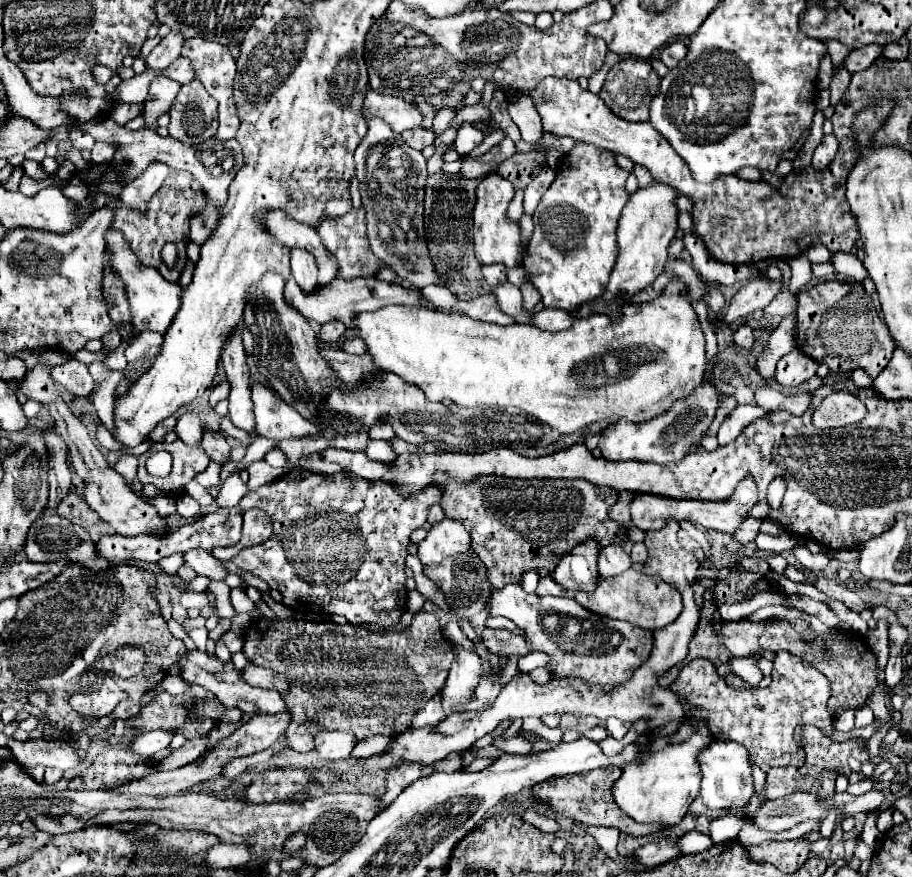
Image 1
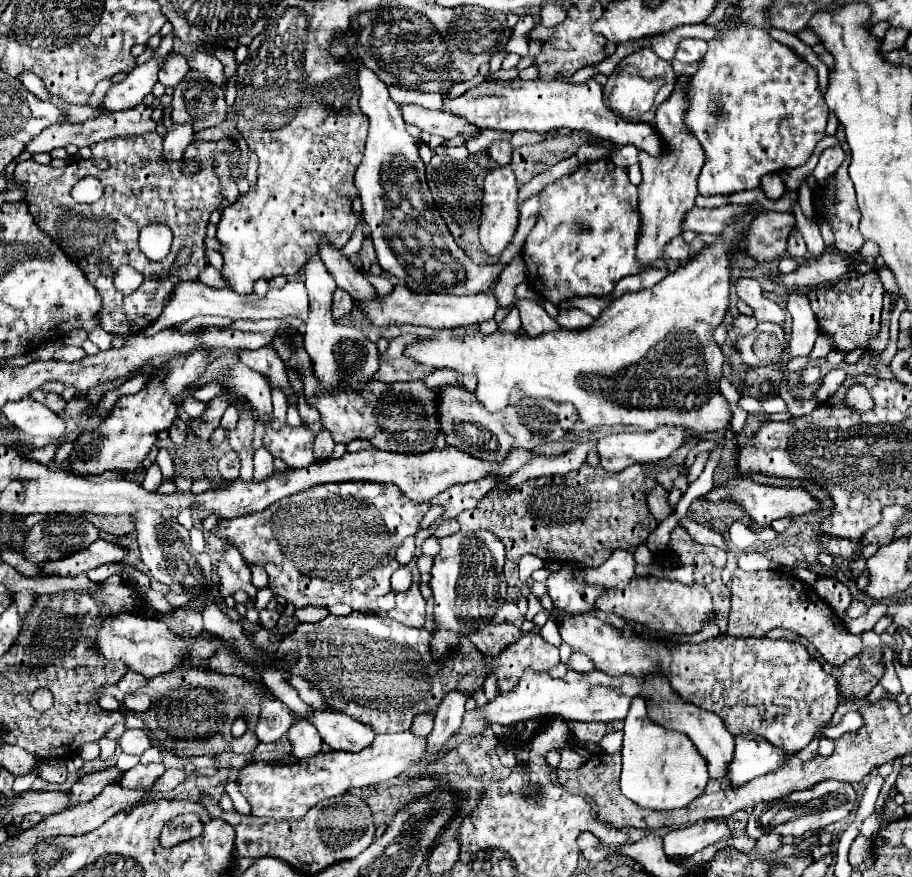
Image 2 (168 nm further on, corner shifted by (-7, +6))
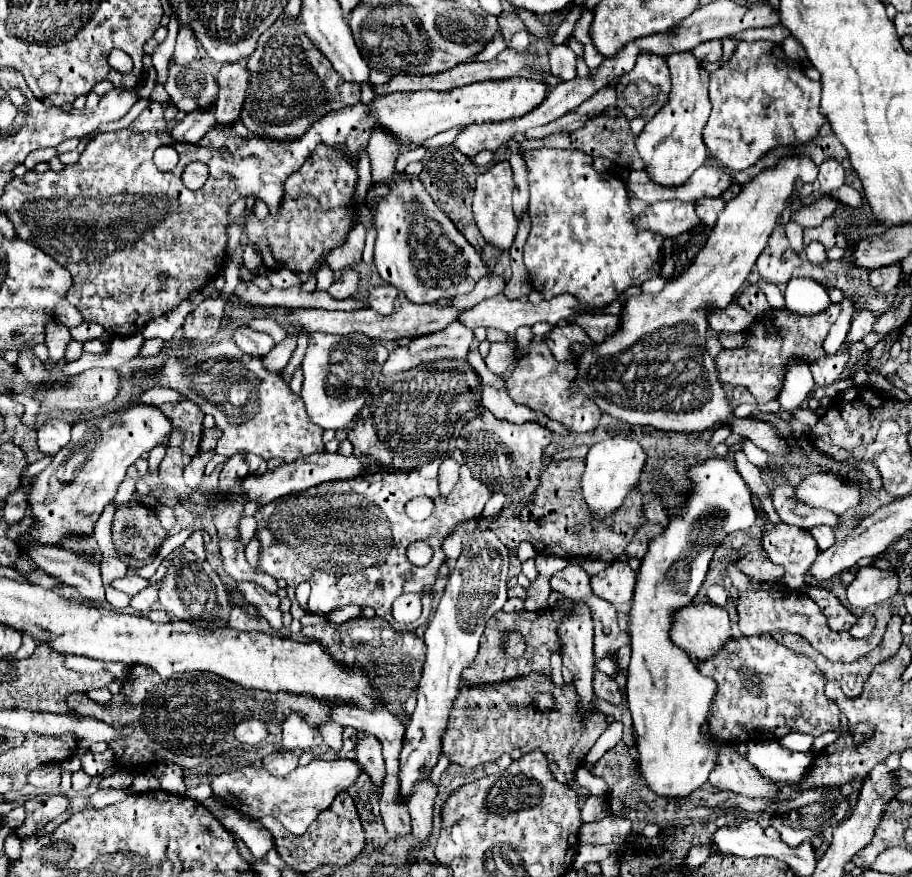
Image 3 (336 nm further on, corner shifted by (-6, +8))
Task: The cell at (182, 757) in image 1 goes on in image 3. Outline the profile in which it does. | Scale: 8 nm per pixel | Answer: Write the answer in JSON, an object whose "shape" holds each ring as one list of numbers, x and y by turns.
{"shape":[[101,789,97,793,93,793,89,797,89,807,93,809,103,809,107,807,109,803,115,803,115,801,121,801,127,797,127,789]]}

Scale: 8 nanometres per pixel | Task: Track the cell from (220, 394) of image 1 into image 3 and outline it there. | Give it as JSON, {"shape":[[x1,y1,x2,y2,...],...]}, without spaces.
{"shape":[[179,401,179,403,163,403,159,405,163,413,167,413,173,429,181,429,185,433,181,451,189,457,195,457,199,453,199,441,203,433,203,413,199,413,199,407,191,401]]}

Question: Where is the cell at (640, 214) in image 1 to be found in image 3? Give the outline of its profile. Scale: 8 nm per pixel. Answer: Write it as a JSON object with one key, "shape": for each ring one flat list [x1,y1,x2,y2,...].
{"shape":[[671,53,665,57,671,71,671,93,667,103,645,125,635,139,641,159,647,163,647,173,657,185,679,187,699,169,707,159,707,147,703,145,703,127,709,119,711,103,707,97,709,71,701,69,701,63,693,53]]}

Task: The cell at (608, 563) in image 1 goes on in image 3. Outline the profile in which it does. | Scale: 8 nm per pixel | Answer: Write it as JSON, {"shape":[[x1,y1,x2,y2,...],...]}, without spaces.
{"shape":[[615,561,611,567,591,577,593,593,613,605,629,603,633,597,633,587,635,573,629,569,625,561]]}

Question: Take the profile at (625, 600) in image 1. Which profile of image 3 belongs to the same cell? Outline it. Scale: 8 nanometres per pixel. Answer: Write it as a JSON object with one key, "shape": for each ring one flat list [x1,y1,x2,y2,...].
{"shape":[[691,603,687,609,675,613,675,625,671,629,673,641,685,649,685,653,697,661,707,661,713,655,717,655,727,641,731,639,731,625,729,625,729,615,723,607,711,605,711,603]]}

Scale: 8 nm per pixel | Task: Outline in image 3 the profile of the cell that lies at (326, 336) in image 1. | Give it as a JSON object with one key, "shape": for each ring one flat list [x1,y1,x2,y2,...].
{"shape":[[347,267,341,271,339,279,331,285,329,295,333,299,347,299,357,291,357,283,359,283,359,273,353,267]]}

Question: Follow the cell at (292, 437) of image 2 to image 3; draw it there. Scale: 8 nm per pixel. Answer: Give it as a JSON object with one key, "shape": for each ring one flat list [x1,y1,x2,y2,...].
{"shape":[[233,339,213,341,189,357,169,357,165,367,155,373,135,371,131,375,131,385,135,389,155,385,169,387,197,403,203,413,213,415,215,427,223,431,223,437,215,447,215,453,219,455,231,457,235,453,249,451,263,459,281,457,285,463,293,463,325,449,321,441,323,431,307,421,303,399,289,389,285,369,265,369,261,357,243,353]]}

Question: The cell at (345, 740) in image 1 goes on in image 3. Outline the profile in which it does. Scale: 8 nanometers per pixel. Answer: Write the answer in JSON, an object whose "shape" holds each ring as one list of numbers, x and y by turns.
{"shape":[[291,713,283,721,283,749,311,749,313,747,313,727,299,713]]}

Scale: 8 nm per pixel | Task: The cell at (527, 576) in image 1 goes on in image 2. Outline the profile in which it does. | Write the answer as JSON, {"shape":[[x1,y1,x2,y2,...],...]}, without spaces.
{"shape":[[524,555,520,559,520,583,528,583,530,575,536,569,540,569,540,567,544,567,544,561,540,557,536,557,536,555]]}

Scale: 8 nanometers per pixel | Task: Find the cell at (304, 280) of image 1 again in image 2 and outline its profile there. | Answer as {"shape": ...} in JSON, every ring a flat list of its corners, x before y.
{"shape":[[318,255,308,259,308,263,304,267,304,283,306,283,308,295,310,295,310,303,312,303,312,315,310,315,310,319,306,323,306,331,304,331,304,349,308,351,308,355,314,361,316,377,320,379,324,389,362,387,364,383,368,383,374,377,376,367,380,367,380,357,378,357,376,345,372,341,368,341,366,335,360,333,358,329,338,327,332,321,330,305,332,305,332,295,336,291,336,283,328,275,328,271]]}

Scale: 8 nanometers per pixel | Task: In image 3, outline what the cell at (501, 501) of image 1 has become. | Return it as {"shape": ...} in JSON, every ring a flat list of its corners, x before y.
{"shape":[[583,459,549,463,541,475,541,485,535,493,535,501,519,505,513,503,492,517,481,515,477,519,478,528,493,531,509,549,517,549,521,541,529,541,535,547,535,551,543,555,555,555,563,559,591,555,599,557,601,561,615,561,629,545,635,531,645,523,641,511,643,495,639,493,639,489,633,489,627,495,627,501,623,503,623,509,619,513,609,517,605,523,591,521,591,517,587,517,587,507,583,505,583,497,579,493,583,469,585,469]]}

